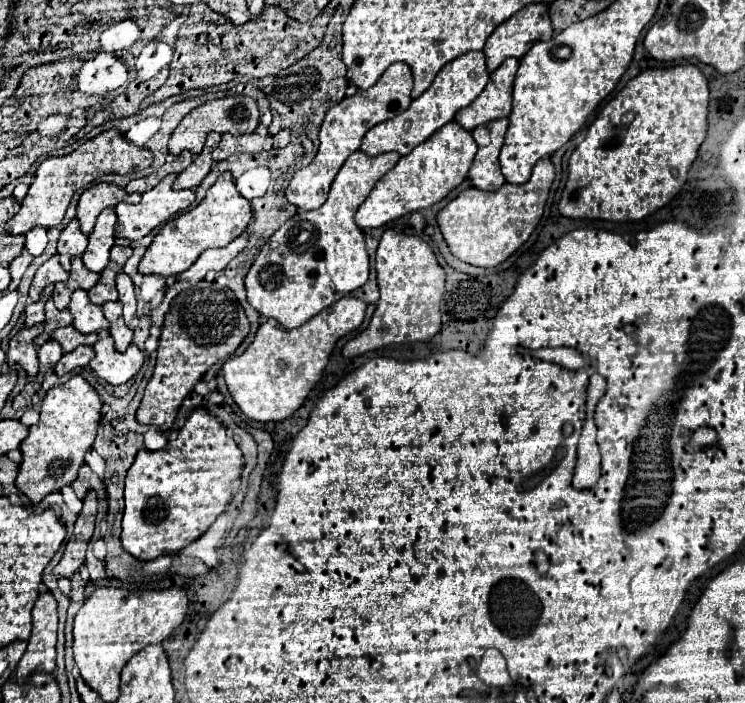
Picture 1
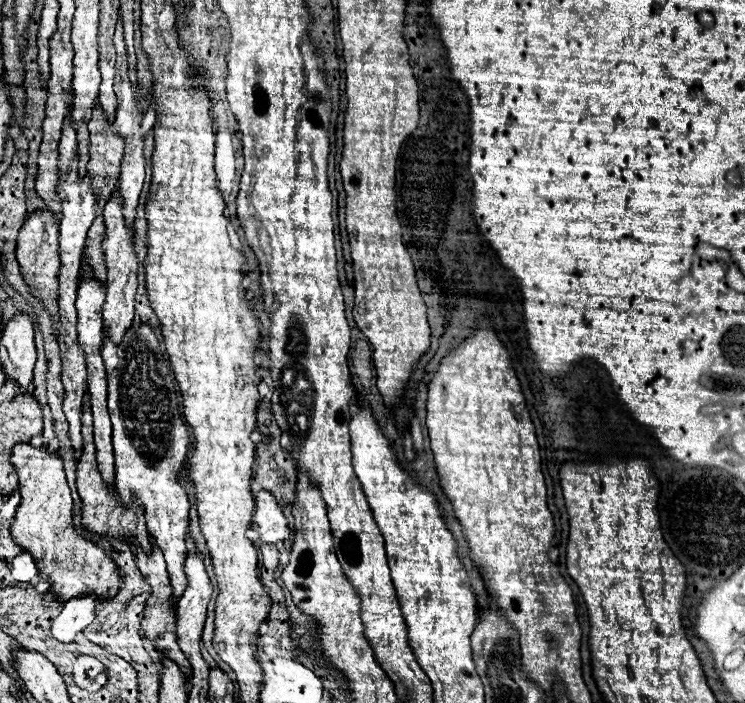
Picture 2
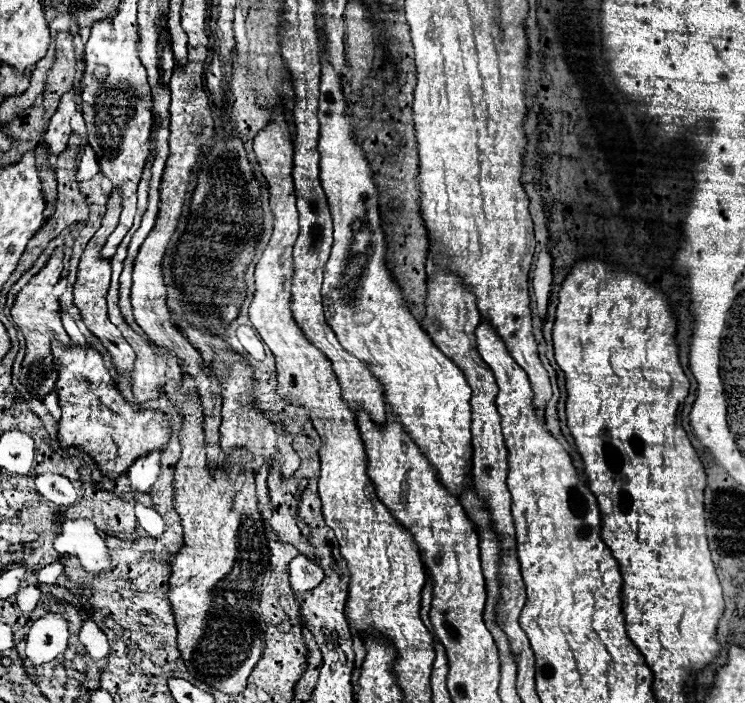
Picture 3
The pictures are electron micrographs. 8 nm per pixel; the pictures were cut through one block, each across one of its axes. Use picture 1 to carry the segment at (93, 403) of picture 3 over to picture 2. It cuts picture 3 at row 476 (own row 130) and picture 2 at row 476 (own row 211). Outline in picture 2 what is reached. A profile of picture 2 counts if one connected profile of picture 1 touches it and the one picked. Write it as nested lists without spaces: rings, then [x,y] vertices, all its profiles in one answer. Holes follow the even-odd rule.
[[[20,442],[12,452],[12,464],[16,464],[20,476],[18,484],[22,496],[20,508],[12,522],[12,536],[34,556],[38,570],[50,576],[50,594],[54,594],[56,600],[70,600],[72,596],[80,596],[80,592],[92,592],[94,596],[100,596],[100,600],[116,596],[124,576],[100,544],[82,538],[82,534],[76,530],[72,520],[74,502],[60,454],[48,452],[46,446]]]

